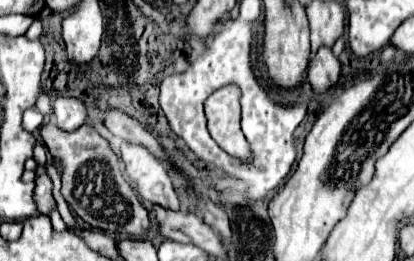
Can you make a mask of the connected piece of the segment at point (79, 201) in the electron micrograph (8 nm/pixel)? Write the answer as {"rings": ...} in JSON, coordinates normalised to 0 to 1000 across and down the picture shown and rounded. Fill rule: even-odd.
{"rings":[[[123,467],[99,483],[99,529],[123,598],[152,621],[147,751],[162,766],[176,820],[186,820],[205,858],[258,897],[307,897],[312,912],[336,920],[360,889],[360,812],[302,690],[287,613],[254,529],[244,529],[220,483],[152,506]]]}

